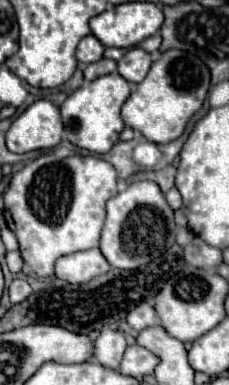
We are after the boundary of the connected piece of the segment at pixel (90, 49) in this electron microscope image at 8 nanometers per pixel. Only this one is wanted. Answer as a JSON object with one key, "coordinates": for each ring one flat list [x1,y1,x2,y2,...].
{"coordinates":[[88,34,80,40,80,44,76,48,76,58,82,64,92,64,92,62,102,58,102,52,104,52,104,46,98,42,98,38]]}

